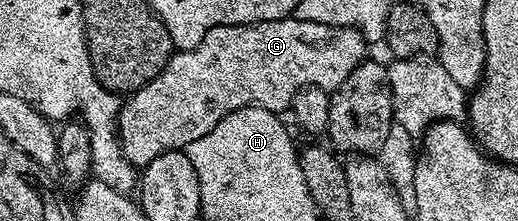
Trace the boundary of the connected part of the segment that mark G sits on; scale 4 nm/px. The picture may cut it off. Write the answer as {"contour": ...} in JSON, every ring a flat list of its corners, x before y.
{"contour":[[286,18,284,20,268,20,258,24,224,24,223,26,215,26,215,30,207,30,207,35,204,36,203,42,199,42,199,46,195,46,191,50,174,51,163,71,154,80,147,82,147,86,143,86,137,92,132,93,124,101,117,117,121,153,134,166,144,166,151,163,155,158,159,158,159,154,164,152,182,151,188,144,195,142,195,138,203,138,203,134,207,134,218,122,223,118,227,118,227,114,231,114,240,108,265,108,269,112,281,114,284,113,284,108,285,111,292,109,295,94,302,92,305,88,322,88,324,92,332,93,333,89,345,81,347,74,351,74,351,70,355,70,355,66,359,66,361,61,366,59,367,52,365,52,365,47,367,47,367,41,360,31,352,26,343,24,324,24,323,22,307,22,296,18]]}

